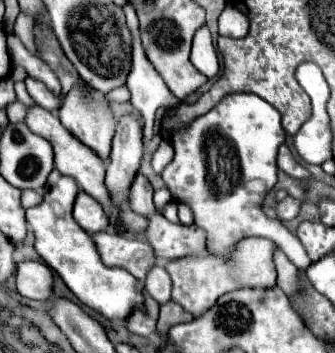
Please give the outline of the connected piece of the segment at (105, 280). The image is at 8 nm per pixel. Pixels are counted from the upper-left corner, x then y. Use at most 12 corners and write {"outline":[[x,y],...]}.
{"outline":[[52,170],[26,210],[36,252],[108,320],[142,308],[142,284],[102,264],[72,218],[76,182]]}

